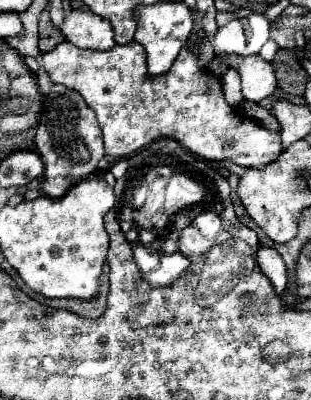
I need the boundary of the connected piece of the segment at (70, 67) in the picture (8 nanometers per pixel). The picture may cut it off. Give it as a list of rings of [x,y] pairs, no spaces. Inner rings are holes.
[[[71,42],[59,44],[55,50],[45,52],[41,56],[41,66],[49,74],[53,84],[63,84],[75,92],[79,92],[87,106],[95,110],[97,122],[103,130],[103,140],[105,140],[105,152],[113,158],[127,158],[133,152],[141,150],[143,146],[163,138],[173,138],[177,140],[185,150],[191,154],[197,154],[205,160],[229,160],[233,164],[245,166],[245,168],[263,168],[279,158],[283,152],[281,144],[281,134],[263,128],[257,120],[247,118],[241,114],[239,108],[233,108],[227,104],[223,96],[223,86],[219,78],[207,68],[199,64],[199,52],[189,48],[189,42],[177,56],[175,64],[171,66],[169,72],[151,76],[147,72],[147,54],[141,44],[129,42],[125,46],[113,46],[107,52],[97,52],[97,50],[81,50],[73,46]]]

